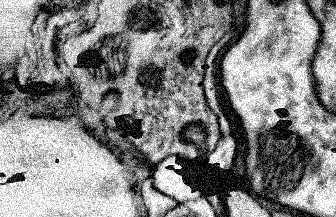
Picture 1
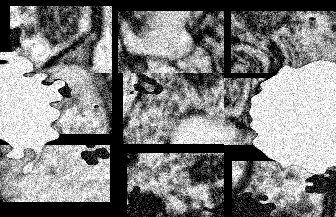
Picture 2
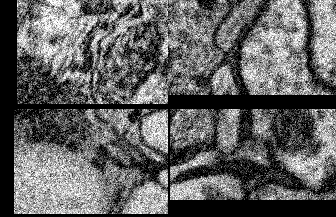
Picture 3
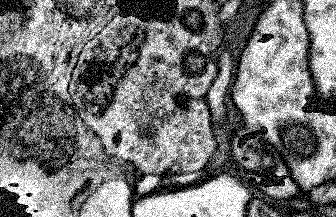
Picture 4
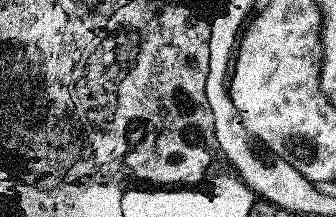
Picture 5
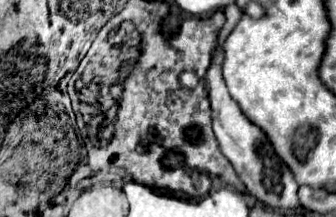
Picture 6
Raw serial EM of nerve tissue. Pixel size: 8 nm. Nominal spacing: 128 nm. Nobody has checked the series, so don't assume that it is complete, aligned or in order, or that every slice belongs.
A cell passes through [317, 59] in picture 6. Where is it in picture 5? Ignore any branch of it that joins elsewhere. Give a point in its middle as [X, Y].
[276, 84]

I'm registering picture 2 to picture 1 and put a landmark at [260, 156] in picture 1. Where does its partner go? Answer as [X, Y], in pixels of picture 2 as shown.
[89, 12]

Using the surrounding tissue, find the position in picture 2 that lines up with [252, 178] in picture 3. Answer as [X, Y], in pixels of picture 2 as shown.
[92, 52]

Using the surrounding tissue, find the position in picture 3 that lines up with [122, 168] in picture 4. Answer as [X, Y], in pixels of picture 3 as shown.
[139, 170]

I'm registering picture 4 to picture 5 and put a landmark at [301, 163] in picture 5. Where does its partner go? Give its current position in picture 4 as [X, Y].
[300, 157]

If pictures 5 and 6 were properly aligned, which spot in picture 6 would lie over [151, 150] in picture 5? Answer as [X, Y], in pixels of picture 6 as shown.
[154, 153]

